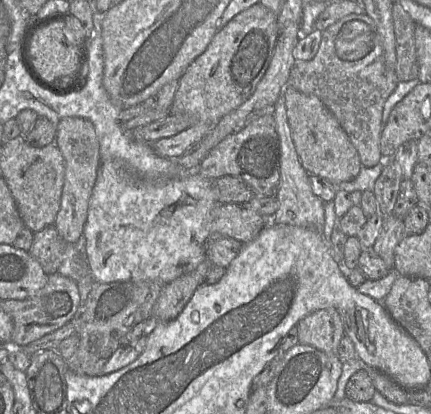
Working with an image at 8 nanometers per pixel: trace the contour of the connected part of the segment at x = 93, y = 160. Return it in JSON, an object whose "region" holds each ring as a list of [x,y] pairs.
{"region":[[[64,117],[56,124],[54,144],[60,149],[65,163],[60,208],[54,226],[66,242],[75,244],[83,234],[90,196],[101,163],[99,140],[90,120],[83,117]]]}

